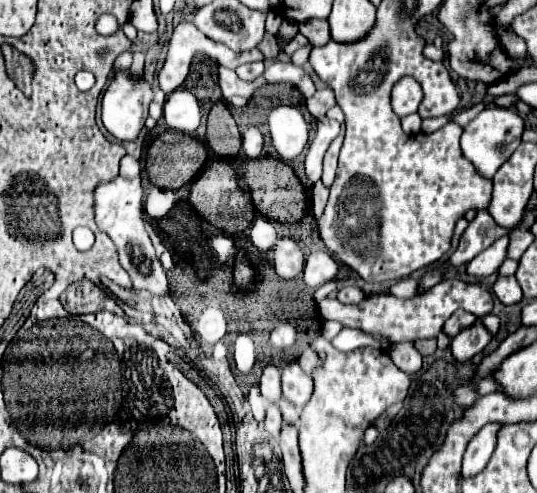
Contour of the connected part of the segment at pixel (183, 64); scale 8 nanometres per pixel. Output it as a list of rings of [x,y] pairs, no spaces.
[[[180,22],[176,28],[174,28],[174,32],[172,32],[172,36],[170,36],[170,40],[168,40],[168,54],[166,54],[166,60],[164,60],[164,66],[160,68],[160,72],[158,72],[158,82],[160,82],[160,88],[166,92],[166,94],[170,94],[170,92],[174,92],[176,88],[180,88],[182,86],[182,82],[186,80],[186,76],[188,76],[188,68],[190,68],[190,62],[192,62],[192,58],[198,54],[203,54],[207,58],[214,60],[218,65],[223,65],[224,67],[231,68],[235,70],[242,62],[253,62],[264,60],[263,54],[257,48],[253,50],[249,50],[246,52],[241,52],[239,55],[232,50],[228,50],[226,46],[222,46],[222,44],[216,44],[214,40],[210,40],[210,38],[206,38],[192,22]]]

